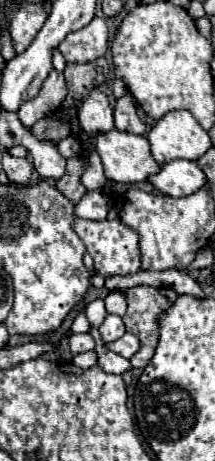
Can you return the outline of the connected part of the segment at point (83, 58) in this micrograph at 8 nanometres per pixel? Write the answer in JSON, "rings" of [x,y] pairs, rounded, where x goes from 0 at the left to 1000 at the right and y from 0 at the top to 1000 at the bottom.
{"rings":[[[437,39],[400,61],[316,74],[279,91],[279,113],[307,134],[428,134],[502,108],[502,56],[484,39]]]}

